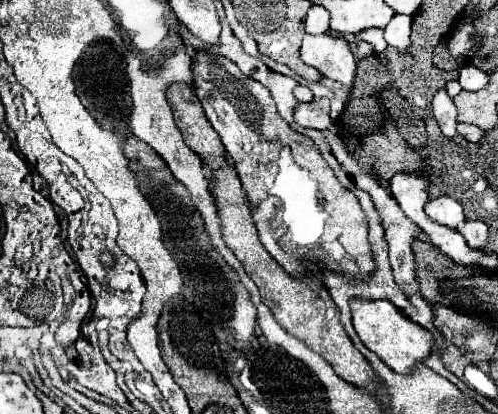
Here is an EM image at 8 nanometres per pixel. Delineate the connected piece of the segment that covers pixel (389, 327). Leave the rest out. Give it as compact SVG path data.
M355 299L351 301L351 313L353 313L353 327L363 341L363 345L381 357L385 365L389 365L393 371L409 375L417 369L417 365L423 363L425 357L431 355L433 349L433 335L411 321L403 311L399 311L389 301L365 301Z

